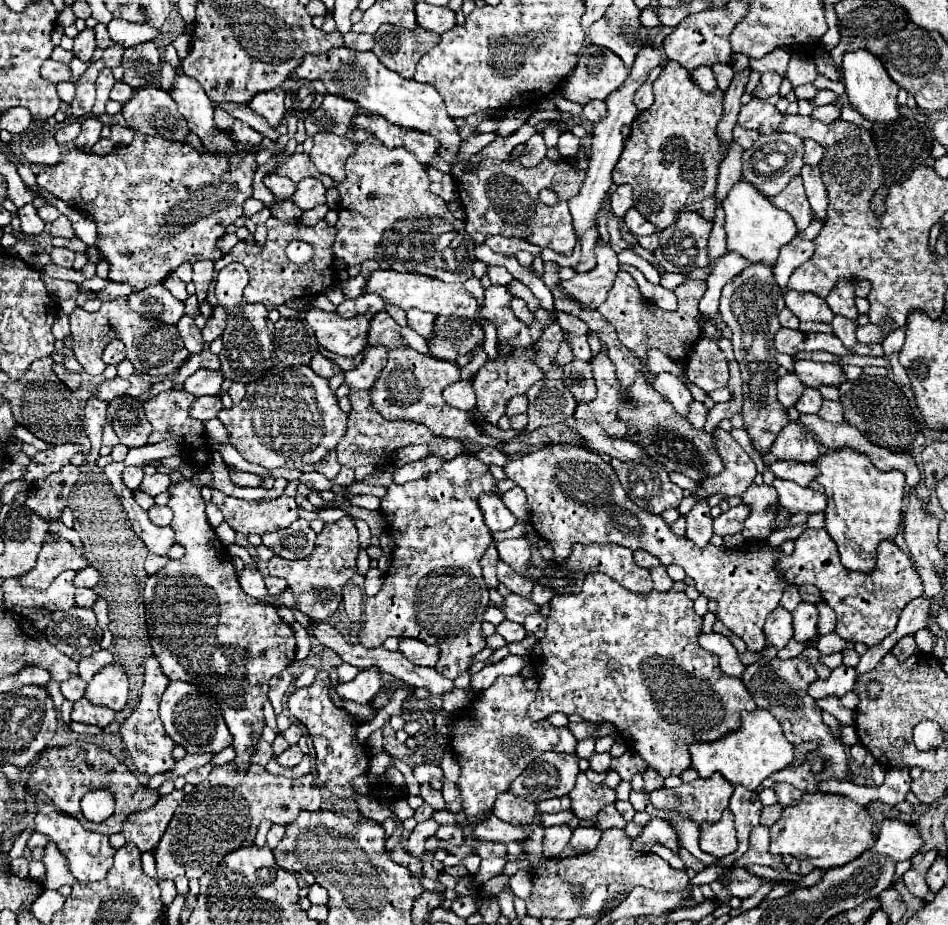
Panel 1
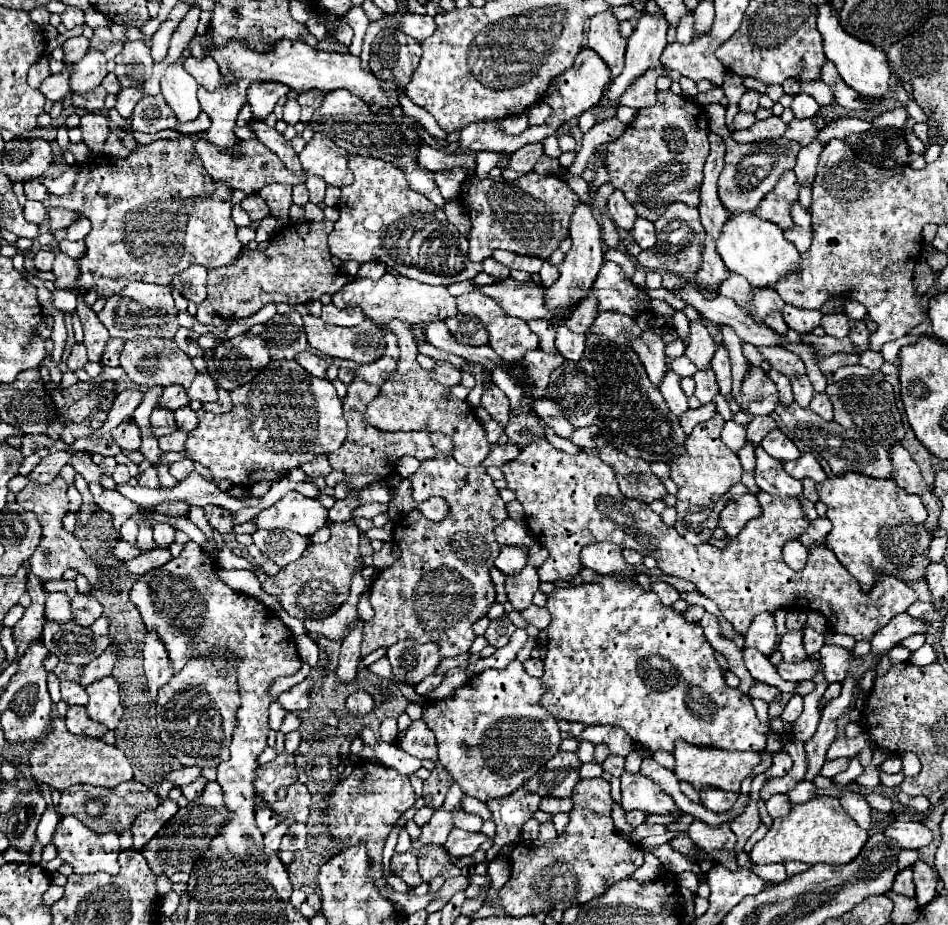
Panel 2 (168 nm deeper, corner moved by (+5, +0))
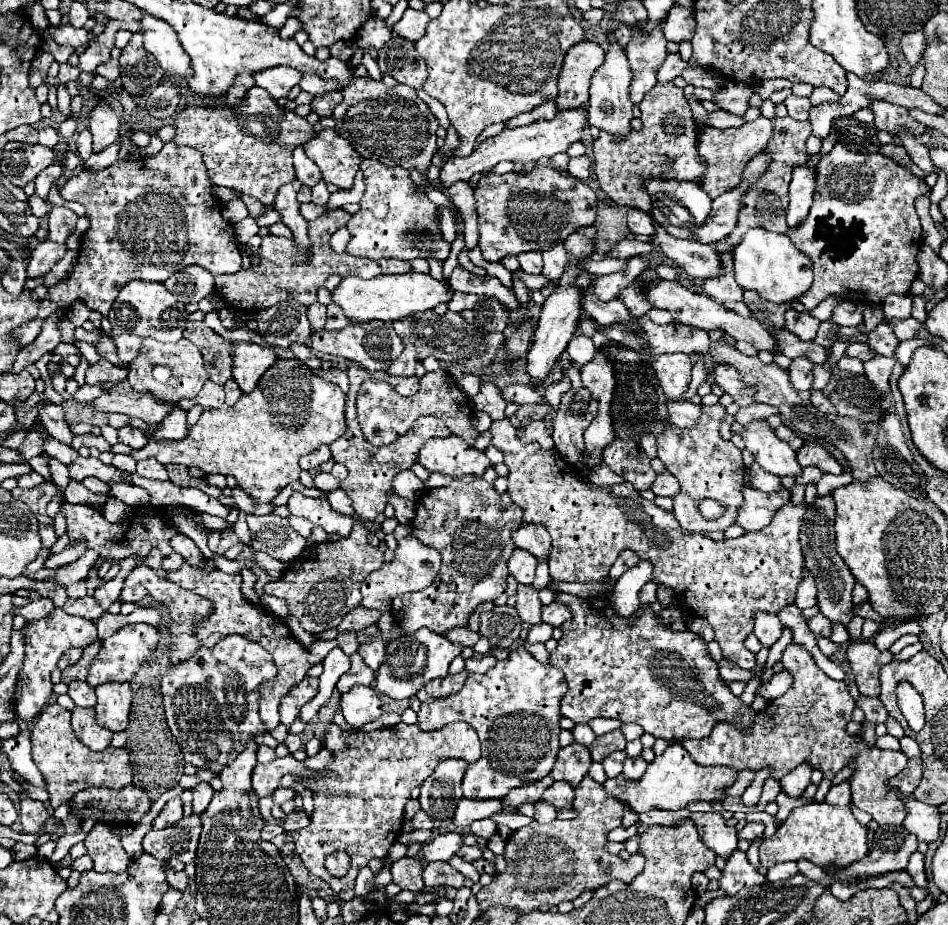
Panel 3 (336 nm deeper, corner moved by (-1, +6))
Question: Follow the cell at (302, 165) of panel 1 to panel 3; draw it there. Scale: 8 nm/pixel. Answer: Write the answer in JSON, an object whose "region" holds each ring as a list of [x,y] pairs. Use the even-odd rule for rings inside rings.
{"region":[[[253,86],[241,106],[187,106],[175,120],[177,146],[193,146],[203,154],[207,174],[213,184],[235,188],[271,206],[277,190],[295,178],[293,150],[316,136],[313,126],[291,110],[279,106],[263,88]]]}

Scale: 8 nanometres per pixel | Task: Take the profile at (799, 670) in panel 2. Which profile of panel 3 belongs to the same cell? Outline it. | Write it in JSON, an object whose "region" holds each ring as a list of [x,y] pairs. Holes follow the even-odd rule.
{"region":[[[783,670],[783,672],[779,672],[779,674],[773,674],[769,682],[761,684],[761,686],[759,686],[759,690],[757,690],[757,696],[765,698],[765,700],[779,698],[779,696],[783,696],[783,694],[789,690],[789,686],[791,686],[791,684],[793,684],[791,674]]]}

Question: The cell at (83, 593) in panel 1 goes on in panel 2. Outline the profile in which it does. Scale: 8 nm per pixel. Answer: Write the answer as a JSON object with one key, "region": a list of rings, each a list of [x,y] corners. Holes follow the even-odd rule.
{"region":[[[51,592],[51,594],[47,594],[45,616],[47,616],[47,620],[55,620],[55,622],[71,620],[73,618],[71,598],[65,592]]]}

